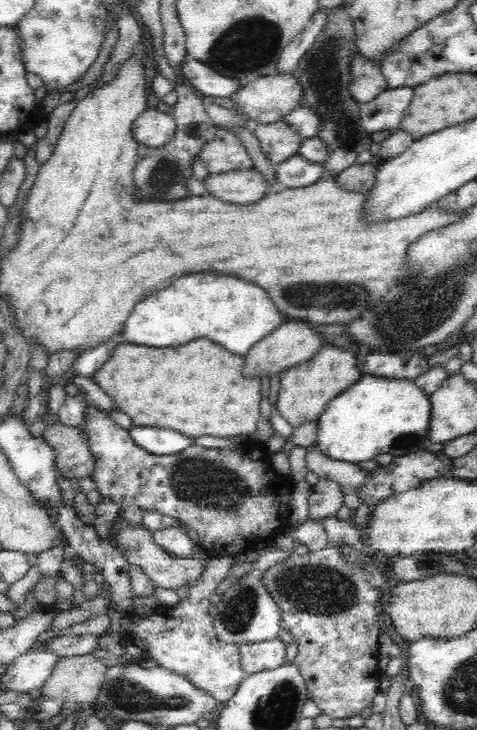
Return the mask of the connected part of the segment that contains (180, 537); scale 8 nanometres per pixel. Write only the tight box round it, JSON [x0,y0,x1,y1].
[151,527,195,558]

